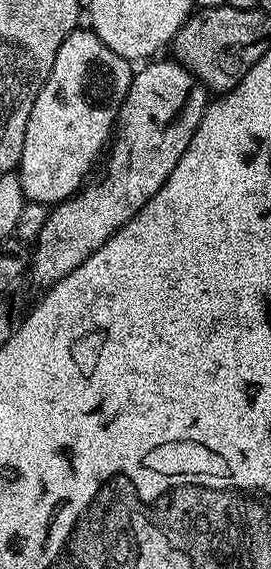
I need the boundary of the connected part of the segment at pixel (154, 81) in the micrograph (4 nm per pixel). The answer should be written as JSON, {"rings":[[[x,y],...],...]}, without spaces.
{"rings":[[[145,61],[140,66],[141,70],[137,69],[132,75],[132,83],[120,104],[120,113],[116,116],[114,137],[107,151],[108,167],[104,170],[104,179],[101,182],[89,181],[71,198],[57,202],[49,209],[46,224],[36,237],[30,254],[30,278],[32,274],[32,282],[39,288],[50,287],[58,280],[70,276],[70,272],[74,272],[78,264],[82,264],[93,252],[102,248],[102,244],[106,244],[106,240],[110,240],[110,236],[114,236],[118,228],[125,226],[156,195],[158,188],[166,184],[170,172],[174,172],[174,164],[182,160],[182,152],[186,152],[186,144],[190,144],[190,136],[194,136],[204,110],[208,107],[210,94],[179,62],[158,61]]]}

